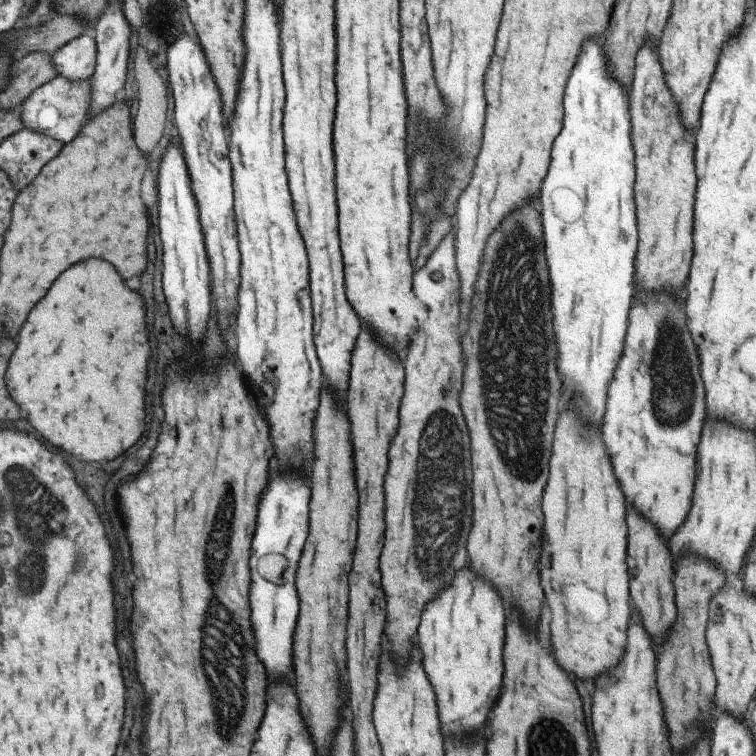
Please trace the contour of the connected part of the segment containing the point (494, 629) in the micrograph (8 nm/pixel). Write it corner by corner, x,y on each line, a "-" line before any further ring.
467,566
461,574
457,570
453,580
423,606
415,636
423,654
425,674
435,690
443,734
467,734
477,730
495,704
503,674
503,622
503,602
493,584

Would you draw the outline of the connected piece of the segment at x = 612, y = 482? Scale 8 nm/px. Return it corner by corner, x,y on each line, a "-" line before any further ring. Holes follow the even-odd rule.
565,406
555,422
553,446
549,458
549,478
543,490
543,542
539,558
539,578
545,602
551,610
549,638
553,656
563,670
571,670
577,678
593,678
603,670
615,666
623,652
625,628
629,618
627,568
625,568
625,522
623,522
623,494
613,474
611,460
601,442
599,426
583,426
575,406
-
565,586
567,586
567,616
573,618
569,632
565,632

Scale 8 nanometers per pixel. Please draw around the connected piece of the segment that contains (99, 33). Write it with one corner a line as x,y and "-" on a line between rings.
119,4
105,8
105,12
99,15
93,27
96,53
94,71
91,75
91,102
87,112
89,117
115,102
115,92
123,88
125,82
125,64
127,64
127,57
131,56
131,44
133,44
130,38
131,28
123,20
123,14
119,12

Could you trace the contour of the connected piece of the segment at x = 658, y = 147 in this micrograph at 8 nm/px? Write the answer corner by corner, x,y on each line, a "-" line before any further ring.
645,40
643,46
637,50
635,56
635,70
633,70
633,82
629,88
629,118
631,118
631,140
633,140
633,152
635,152
635,216
637,216
637,230
639,230
639,242
637,242
637,254
635,254
635,282
641,286
641,290
665,290
665,288
677,288
683,284
691,260
691,230
693,230
693,194
695,194
695,172
693,172
693,136
687,138
687,132
679,120
679,106
671,98
671,92
665,86
663,69
659,64
659,57
655,52
655,46
651,40

